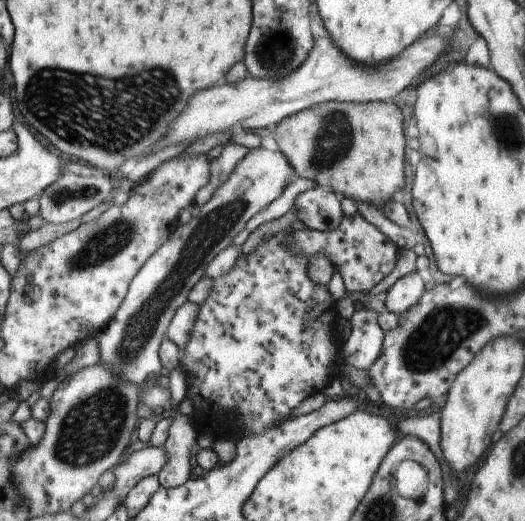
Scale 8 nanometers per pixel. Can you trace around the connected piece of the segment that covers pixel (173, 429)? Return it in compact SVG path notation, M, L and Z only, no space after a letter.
M187 415L173 418L163 444L168 461L156 477L161 487L176 487L191 478L193 453L195 452L196 428Z

